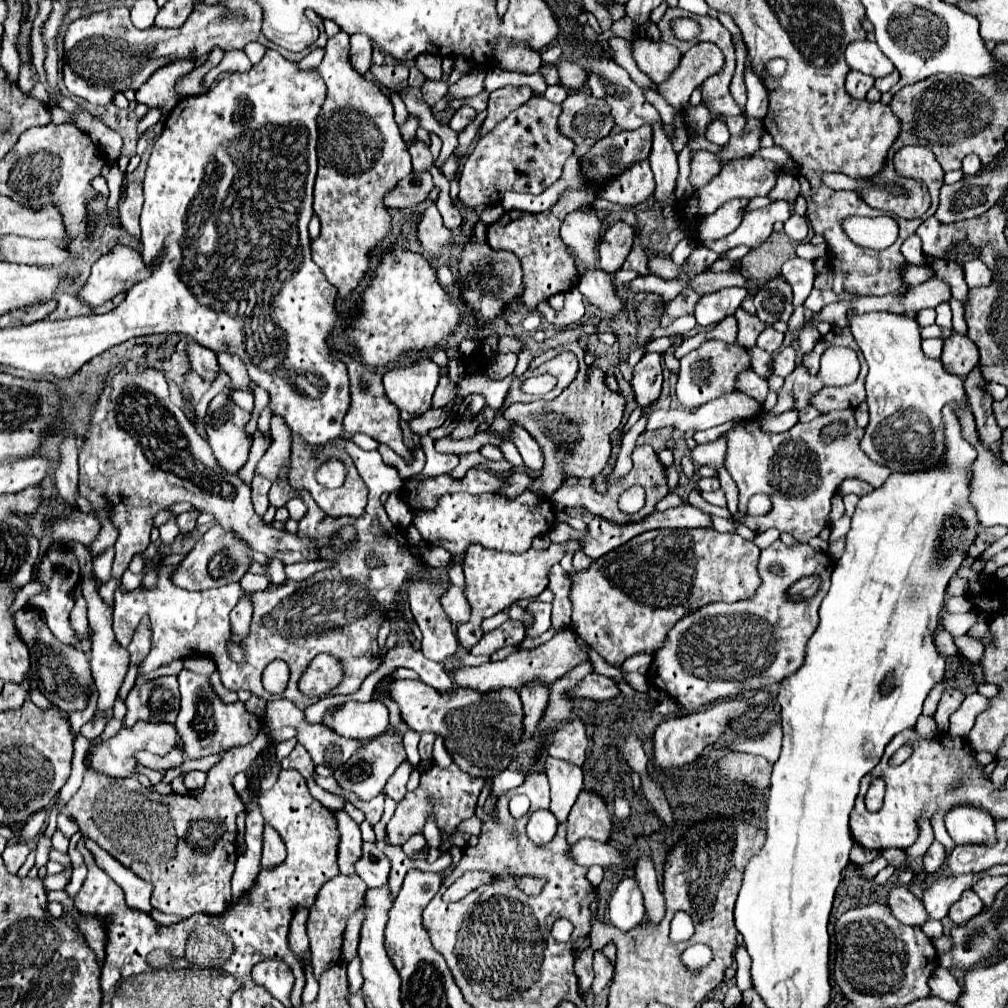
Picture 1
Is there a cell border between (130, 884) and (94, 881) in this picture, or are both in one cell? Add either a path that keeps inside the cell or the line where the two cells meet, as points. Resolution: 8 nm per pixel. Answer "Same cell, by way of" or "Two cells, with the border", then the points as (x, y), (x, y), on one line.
Two cells, with the border (82, 839), (86, 847), (93, 853), (95, 862), (121, 887), (128, 907), (131, 910), (150, 914)

